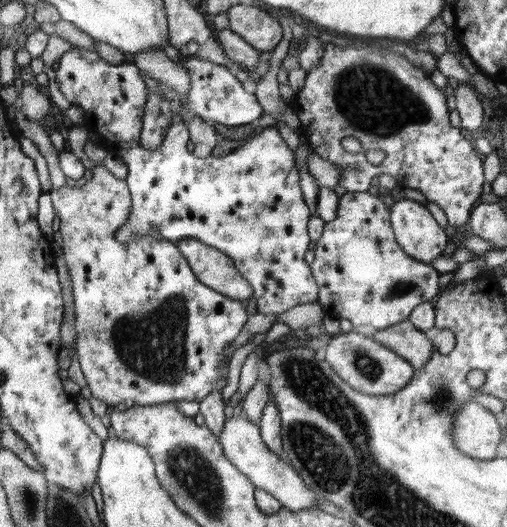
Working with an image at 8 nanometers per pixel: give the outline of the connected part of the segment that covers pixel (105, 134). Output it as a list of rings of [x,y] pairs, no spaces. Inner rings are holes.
[[[76,46],[58,61],[56,83],[71,105],[85,111],[84,121],[90,132],[99,135],[103,147],[112,151],[128,166],[125,179],[133,203],[130,215],[114,233],[120,243],[136,236],[148,236],[156,228],[162,238],[177,243],[184,238],[195,239],[225,253],[233,259],[240,275],[250,283],[256,299],[257,313],[280,315],[299,303],[314,303],[319,287],[315,282],[304,253],[310,247],[308,222],[310,209],[300,190],[300,175],[294,151],[300,146],[300,135],[282,120],[264,128],[242,147],[224,156],[196,156],[186,148],[189,129],[180,115],[173,115],[166,137],[156,149],[144,149],[139,144],[143,124],[143,107],[148,101],[148,89],[137,65],[125,61],[120,65],[106,63],[95,51]]]

